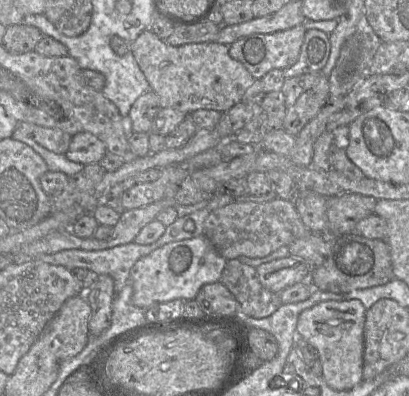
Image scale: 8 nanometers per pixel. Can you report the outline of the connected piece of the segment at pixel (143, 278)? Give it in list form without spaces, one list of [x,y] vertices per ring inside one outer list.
[[[205,235],[167,243],[133,265],[130,271],[132,303],[148,309],[155,303],[174,299],[194,300],[204,285],[219,282],[226,261]]]

